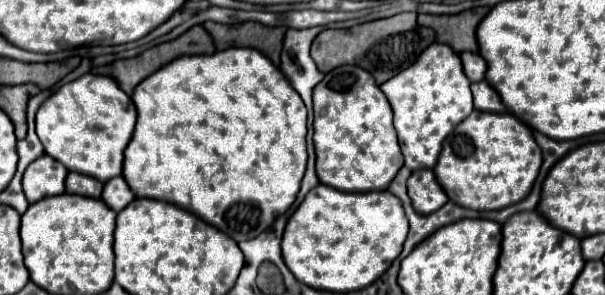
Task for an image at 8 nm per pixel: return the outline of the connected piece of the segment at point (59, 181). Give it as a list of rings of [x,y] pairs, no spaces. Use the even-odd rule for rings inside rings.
[[[50,155],[38,157],[38,161],[32,161],[24,173],[24,193],[30,203],[64,193],[64,179],[68,175],[68,169],[54,161]]]

